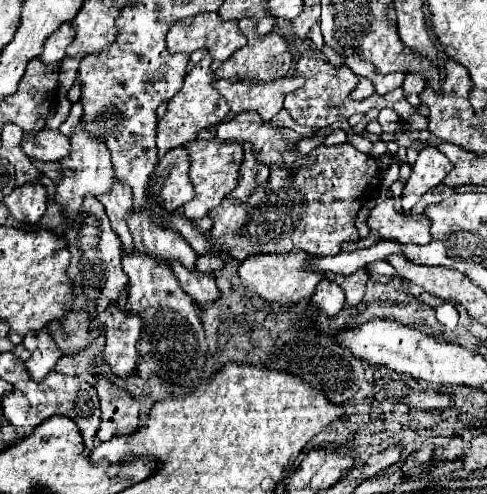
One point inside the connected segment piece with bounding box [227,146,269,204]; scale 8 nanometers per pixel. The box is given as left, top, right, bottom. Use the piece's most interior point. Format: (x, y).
(251, 176)

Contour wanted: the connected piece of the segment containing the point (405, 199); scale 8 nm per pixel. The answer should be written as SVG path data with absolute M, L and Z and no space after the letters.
M427 146L419 152L417 162L413 164L411 178L407 180L403 194L401 194L401 206L405 212L409 212L419 198L433 186L441 184L443 178L451 172L451 162L445 154L441 154L437 148Z

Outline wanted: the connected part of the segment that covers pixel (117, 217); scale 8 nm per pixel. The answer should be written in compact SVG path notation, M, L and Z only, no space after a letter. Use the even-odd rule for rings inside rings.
M113 184L109 194L103 194L97 198L105 210L107 216L111 220L111 228L113 232L119 236L123 250L125 252L133 252L133 240L131 240L131 232L127 228L127 222L133 214L133 204L131 204L131 188L125 188L123 184Z

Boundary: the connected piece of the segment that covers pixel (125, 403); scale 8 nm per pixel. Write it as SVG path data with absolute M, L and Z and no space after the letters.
M97 376L97 394L101 400L101 428L97 438L107 442L115 436L131 436L139 430L139 404L127 390L119 390L115 384Z

